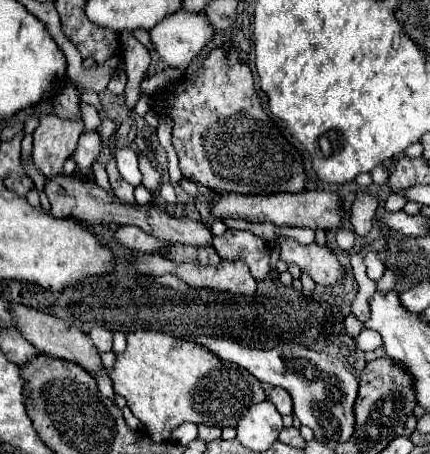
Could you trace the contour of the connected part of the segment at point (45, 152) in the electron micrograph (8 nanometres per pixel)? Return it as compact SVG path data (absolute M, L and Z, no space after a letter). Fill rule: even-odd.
M56 115L40 117L40 125L34 131L34 165L46 179L62 173L62 165L74 153L82 127L82 121L68 121Z

